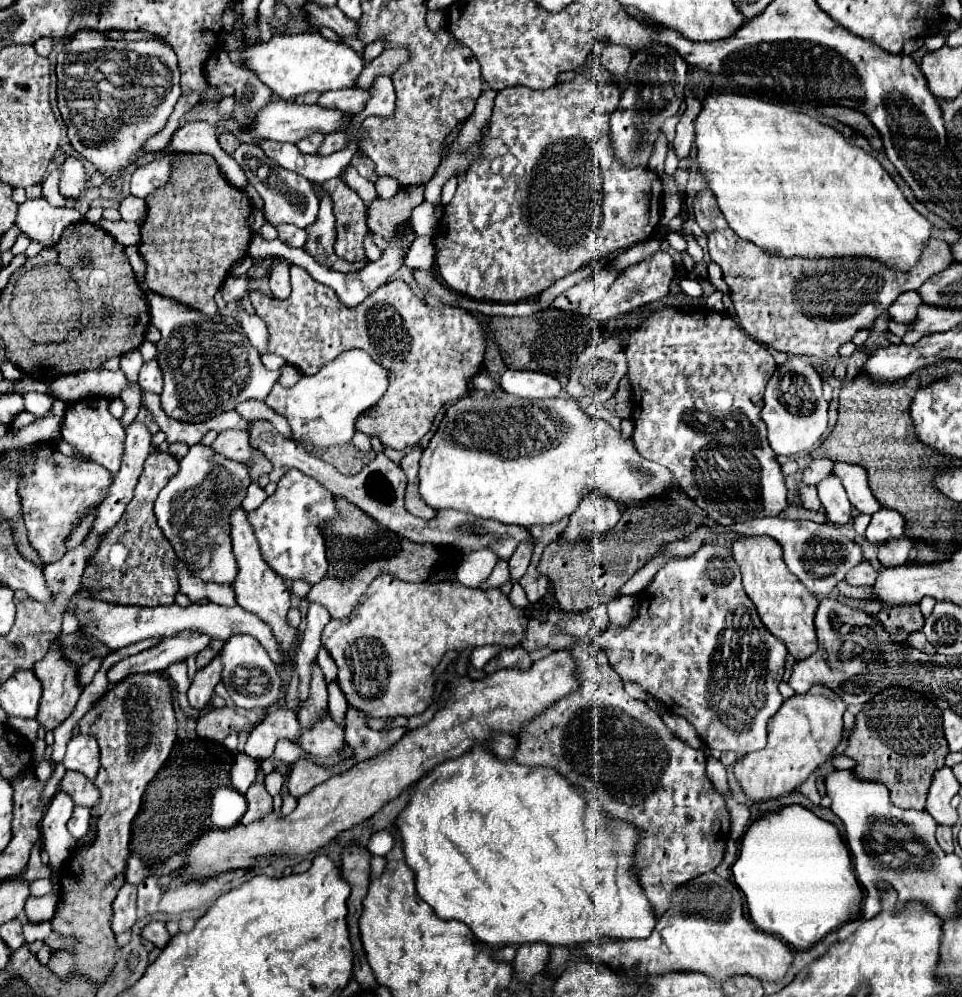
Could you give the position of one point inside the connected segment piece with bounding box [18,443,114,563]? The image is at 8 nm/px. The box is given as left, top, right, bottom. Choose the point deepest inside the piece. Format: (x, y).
(56, 490)

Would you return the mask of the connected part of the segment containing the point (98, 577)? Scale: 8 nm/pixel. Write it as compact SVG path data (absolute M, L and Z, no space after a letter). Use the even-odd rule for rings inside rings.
M150 453L144 461L142 475L138 479L132 501L128 503L122 519L100 537L96 553L88 559L88 567L82 575L82 587L88 591L92 599L106 603L122 603L122 605L138 605L138 607L156 607L162 603L174 603L178 593L178 571L176 571L176 553L172 545L164 539L156 517L154 517L154 501L160 489L178 473L178 461L170 453ZM112 545L124 547L124 557L110 555Z

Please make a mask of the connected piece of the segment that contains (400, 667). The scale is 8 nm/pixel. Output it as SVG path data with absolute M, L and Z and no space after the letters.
M390 575L372 581L350 619L330 621L324 627L324 645L338 665L338 683L348 703L372 717L418 715L428 709L436 693L434 671L448 651L478 649L484 645L516 647L524 641L528 619L522 609L514 607L500 589L470 589L460 581L446 583L406 583Z

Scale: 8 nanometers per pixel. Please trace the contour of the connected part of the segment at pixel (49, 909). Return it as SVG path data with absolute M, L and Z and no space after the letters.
M44 895L44 897L32 897L26 903L26 915L32 923L52 921L54 917L54 905L58 903L58 895Z

